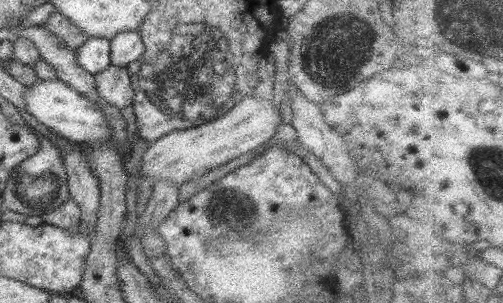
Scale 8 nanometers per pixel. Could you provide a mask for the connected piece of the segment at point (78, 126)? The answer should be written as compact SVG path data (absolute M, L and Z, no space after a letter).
M59 79L35 81L25 89L25 95L22 96L22 102L37 122L59 137L71 143L83 144L112 144L111 130L105 124L105 116L101 109L92 101L86 100L75 92L69 85L61 82Z

